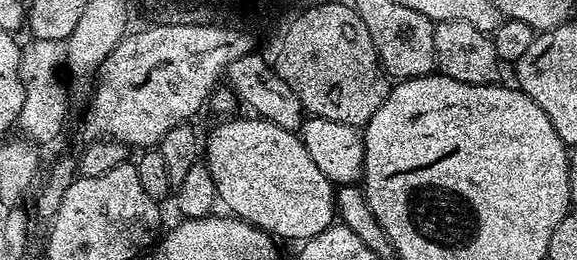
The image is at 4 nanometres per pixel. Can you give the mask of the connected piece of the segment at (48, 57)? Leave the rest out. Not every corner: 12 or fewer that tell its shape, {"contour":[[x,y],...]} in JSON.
{"contour":[[65,43],[21,47],[19,127],[34,144],[59,138],[69,115]]}

